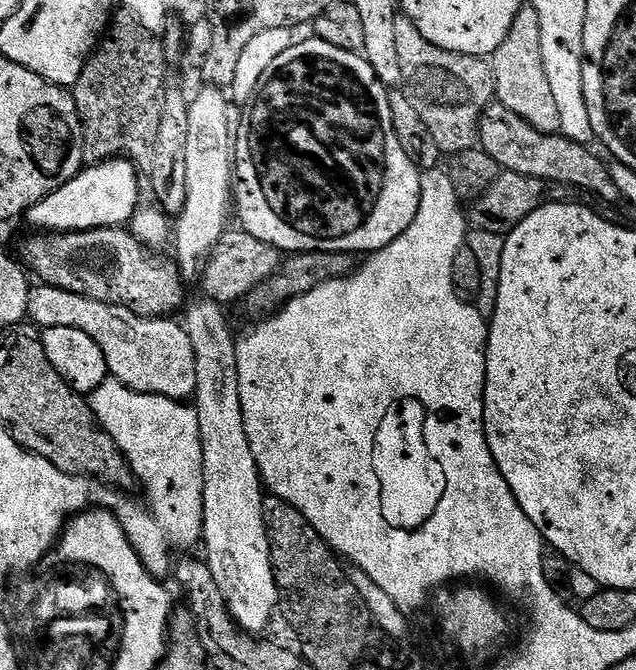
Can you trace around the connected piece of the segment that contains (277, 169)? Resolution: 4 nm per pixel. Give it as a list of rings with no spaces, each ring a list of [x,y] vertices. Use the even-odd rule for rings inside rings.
[[[309,38],[293,42],[290,50],[285,50],[272,65],[262,73],[258,86],[252,91],[252,99],[247,105],[244,117],[234,132],[234,212],[240,215],[239,227],[254,238],[280,249],[284,254],[301,252],[351,252],[371,254],[384,248],[394,238],[398,238],[414,222],[420,205],[421,169],[406,158],[398,134],[394,134],[394,122],[390,114],[389,89],[374,74],[374,66],[361,53],[338,50],[330,42]]]

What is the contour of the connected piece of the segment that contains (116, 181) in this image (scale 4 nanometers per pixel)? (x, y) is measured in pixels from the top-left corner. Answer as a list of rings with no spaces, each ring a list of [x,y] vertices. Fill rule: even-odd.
[[[113,158],[103,164],[85,167],[73,180],[66,182],[54,194],[38,202],[26,214],[36,228],[44,228],[45,233],[85,232],[95,228],[119,228],[127,225],[141,207],[140,180],[136,168],[128,158]]]

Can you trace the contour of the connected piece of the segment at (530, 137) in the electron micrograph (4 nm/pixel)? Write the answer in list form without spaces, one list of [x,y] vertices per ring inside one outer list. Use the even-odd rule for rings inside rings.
[[[498,102],[489,104],[480,119],[479,147],[483,148],[494,162],[506,172],[522,174],[530,178],[543,180],[545,185],[565,184],[568,188],[577,188],[580,192],[589,192],[606,203],[617,203],[620,191],[612,184],[612,174],[609,165],[603,164],[591,151],[587,144],[579,144],[562,134],[539,132],[514,110],[506,110]]]

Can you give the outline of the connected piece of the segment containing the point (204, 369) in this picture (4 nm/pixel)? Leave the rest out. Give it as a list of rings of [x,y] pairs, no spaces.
[[[199,298],[194,304],[189,303],[182,312],[182,323],[194,346],[196,359],[196,395],[194,407],[200,423],[202,454],[204,455],[204,531],[202,548],[208,551],[206,563],[214,574],[214,582],[222,590],[228,603],[233,620],[248,634],[260,634],[260,631],[278,612],[280,591],[272,569],[270,542],[264,525],[265,489],[262,487],[260,471],[250,450],[250,438],[246,438],[244,419],[242,418],[242,398],[238,394],[238,354],[237,337],[232,337],[232,328],[228,325],[228,316],[217,301]]]

